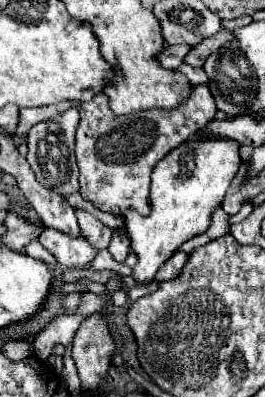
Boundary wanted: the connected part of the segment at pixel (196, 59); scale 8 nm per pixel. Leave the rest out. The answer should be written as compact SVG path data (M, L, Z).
M221 29L215 37L203 39L203 43L191 47L191 51L187 53L187 59L185 59L183 63L191 65L191 67L203 67L205 59L207 59L213 51L217 51L217 49L221 49L225 43L229 43L231 39L233 39L233 33L231 33L229 29Z

